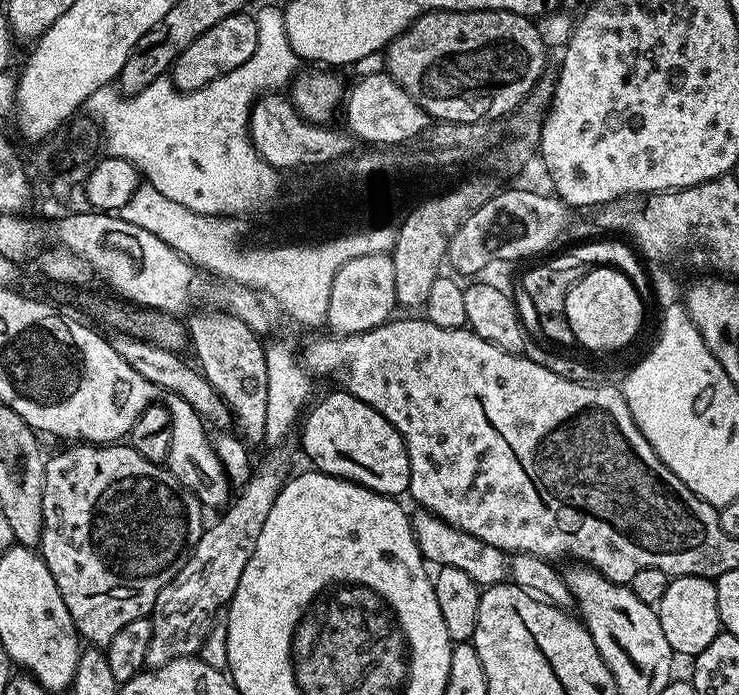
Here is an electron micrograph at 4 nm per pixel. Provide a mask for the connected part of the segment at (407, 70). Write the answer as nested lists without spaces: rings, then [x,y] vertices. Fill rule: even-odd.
[[[487,8],[477,12],[423,12],[403,34],[392,40],[382,59],[392,80],[406,88],[433,121],[479,125],[480,120],[496,120],[515,112],[545,72],[544,55],[544,43],[529,17]]]

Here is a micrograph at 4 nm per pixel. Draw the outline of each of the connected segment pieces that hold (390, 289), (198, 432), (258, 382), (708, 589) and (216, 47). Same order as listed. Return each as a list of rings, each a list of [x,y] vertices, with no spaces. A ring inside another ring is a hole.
[[[370,254],[354,258],[338,270],[330,286],[330,300],[326,324],[333,333],[349,336],[376,328],[397,311],[394,294],[394,262],[388,254]],[[392,312],[392,313],[391,313]]]
[[[164,392],[162,403],[170,410],[172,419],[172,441],[170,442],[170,454],[166,461],[167,467],[180,479],[180,483],[189,492],[193,492],[199,498],[205,509],[211,510],[216,507],[219,509],[221,506],[227,505],[230,500],[230,494],[228,496],[230,481],[212,448],[209,433],[204,433],[205,421],[201,420],[194,410],[194,406],[190,406],[190,402],[178,398],[178,394]]]
[[[196,310],[187,317],[186,327],[190,341],[190,352],[196,355],[195,363],[204,377],[218,390],[218,394],[226,402],[228,413],[232,416],[232,423],[245,445],[258,446],[264,444],[266,434],[266,354],[264,353],[265,341],[242,318],[223,310]]]
[[[677,576],[669,579],[658,605],[658,615],[662,622],[662,634],[666,634],[666,642],[670,642],[677,657],[695,658],[722,631],[716,586],[707,576]]]
[[[247,11],[235,12],[228,18],[222,18],[206,34],[194,38],[186,50],[173,62],[170,69],[170,79],[181,92],[193,92],[194,90],[214,82],[222,74],[242,66],[250,54],[254,54],[254,46],[258,46],[258,26],[255,19]]]

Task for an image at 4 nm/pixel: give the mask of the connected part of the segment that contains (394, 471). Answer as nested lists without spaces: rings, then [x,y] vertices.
[[[347,390],[332,392],[324,396],[312,408],[312,413],[305,415],[304,452],[312,459],[311,467],[317,472],[325,472],[328,476],[337,476],[339,480],[348,480],[352,484],[360,484],[383,496],[400,498],[408,492],[410,482],[410,458],[398,430],[378,414],[366,402],[354,398]]]

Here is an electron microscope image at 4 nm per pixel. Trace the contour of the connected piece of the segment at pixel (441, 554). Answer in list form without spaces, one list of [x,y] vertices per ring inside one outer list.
[[[416,510],[416,513],[414,511],[411,513],[410,519],[418,550],[429,565],[436,564],[435,566],[463,570],[481,586],[503,584],[509,579],[509,557],[498,546],[490,546],[490,542],[482,542],[482,538],[474,538],[474,534],[450,526],[432,512]]]

